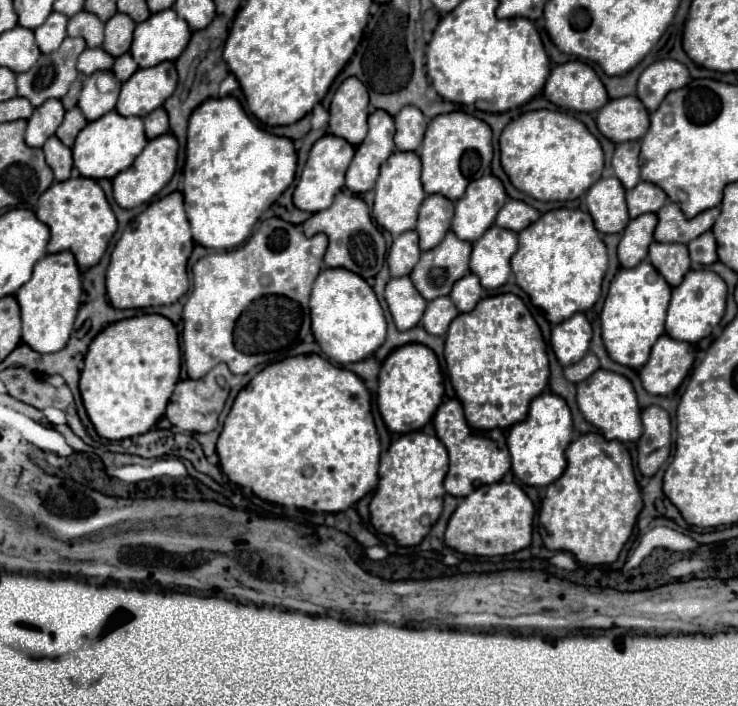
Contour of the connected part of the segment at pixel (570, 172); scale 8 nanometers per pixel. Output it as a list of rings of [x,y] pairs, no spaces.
[[[554,110],[526,112],[500,136],[500,160],[514,188],[544,202],[576,200],[602,174],[604,152],[588,128],[570,114]]]

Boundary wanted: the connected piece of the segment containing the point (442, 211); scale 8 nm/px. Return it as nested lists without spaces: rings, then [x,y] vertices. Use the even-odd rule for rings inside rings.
[[[432,194],[422,202],[416,226],[422,252],[432,250],[432,246],[438,246],[442,242],[444,234],[450,230],[452,216],[454,216],[454,204],[440,194]]]

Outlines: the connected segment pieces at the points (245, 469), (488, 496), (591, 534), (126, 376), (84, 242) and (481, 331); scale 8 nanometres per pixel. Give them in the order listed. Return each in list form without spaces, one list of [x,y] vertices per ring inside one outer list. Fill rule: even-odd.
[[[318,354],[294,356],[294,358],[286,358],[282,362],[276,362],[276,364],[270,364],[264,370],[260,370],[250,380],[250,384],[244,390],[240,390],[240,394],[236,396],[230,414],[226,416],[222,434],[216,442],[216,452],[218,452],[218,458],[220,458],[220,468],[228,476],[228,480],[232,480],[238,486],[250,488],[258,498],[262,498],[266,502],[274,502],[274,504],[282,504],[282,506],[296,506],[296,508],[304,508],[304,510],[310,510],[310,512],[330,512],[330,514],[344,512],[352,504],[356,504],[362,496],[372,492],[378,484],[380,440],[378,440],[378,432],[376,432],[374,418],[372,418],[372,412],[370,412],[370,392],[366,390],[362,378],[358,378],[354,372],[350,372],[346,368],[340,368],[340,366],[334,366]],[[304,466],[314,468],[314,474],[310,478],[306,478],[302,474]]]
[[[496,482],[492,486],[480,486],[454,510],[444,542],[456,552],[470,556],[504,556],[524,550],[532,542],[534,504],[514,482]]]
[[[590,432],[578,436],[568,446],[566,458],[568,458],[568,466],[564,474],[546,488],[546,496],[542,500],[542,508],[538,514],[538,532],[548,550],[572,552],[585,565],[597,566],[616,562],[642,510],[642,496],[634,478],[630,454],[622,442],[606,440],[598,432]]]
[[[144,314],[106,326],[84,358],[80,394],[100,438],[124,440],[152,430],[164,416],[181,369],[176,326],[158,314]]]
[[[70,178],[66,182],[54,182],[40,196],[36,216],[50,228],[52,238],[48,242],[48,252],[72,252],[82,272],[88,270],[88,266],[96,266],[96,262],[100,262],[118,228],[116,216],[102,188],[92,178]]]
[[[498,294],[488,296],[478,302],[478,306],[472,312],[458,314],[454,322],[450,324],[450,330],[446,334],[446,346],[444,346],[444,358],[450,372],[452,386],[456,390],[456,396],[464,408],[464,416],[468,424],[476,430],[508,430],[516,422],[522,422],[528,414],[530,402],[540,396],[548,386],[547,344],[542,338],[542,332],[538,324],[534,322],[532,314],[524,306],[524,302],[514,294]]]

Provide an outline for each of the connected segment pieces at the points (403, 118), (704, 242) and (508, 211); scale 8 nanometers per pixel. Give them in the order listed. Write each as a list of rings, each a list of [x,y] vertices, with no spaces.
[[[406,106],[400,110],[398,116],[394,116],[394,120],[396,120],[396,136],[394,136],[396,150],[418,152],[428,126],[424,114],[414,106]]]
[[[706,232],[700,238],[692,240],[688,244],[688,250],[690,250],[690,260],[694,266],[710,266],[718,260],[716,258],[716,240],[714,240],[712,232]]]
[[[510,200],[504,204],[500,214],[496,216],[496,226],[512,230],[512,232],[520,232],[526,226],[530,226],[532,222],[536,222],[538,216],[540,214],[532,206],[520,202],[520,200]]]

